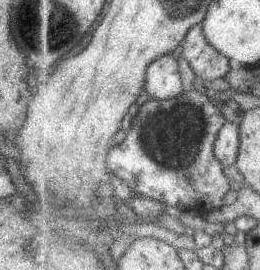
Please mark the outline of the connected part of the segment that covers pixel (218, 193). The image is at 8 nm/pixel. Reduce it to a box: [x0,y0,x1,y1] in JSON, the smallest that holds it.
[109,87,232,216]

